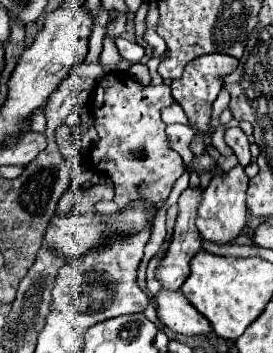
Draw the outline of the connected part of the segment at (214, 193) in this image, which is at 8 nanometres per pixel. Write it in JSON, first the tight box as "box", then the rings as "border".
{"box":[197,166,247,244],"border":[[[241,166],[231,168],[229,172],[221,172],[211,178],[209,186],[203,192],[203,200],[197,214],[197,228],[201,238],[223,244],[233,240],[245,226],[245,192],[247,192],[247,174]]]}

